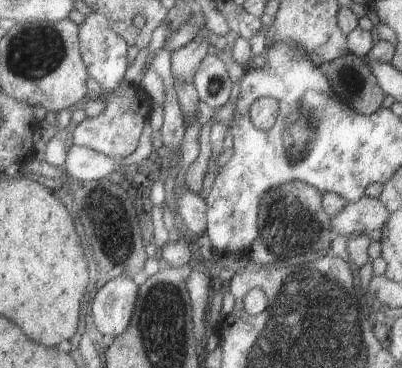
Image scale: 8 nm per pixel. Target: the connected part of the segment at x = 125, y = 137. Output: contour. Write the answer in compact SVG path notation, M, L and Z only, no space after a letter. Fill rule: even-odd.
M122 85L111 92L102 114L97 117L86 117L75 125L71 132L74 145L91 148L107 157L119 159L128 156L138 144L142 126L149 118L153 105L140 86Z

